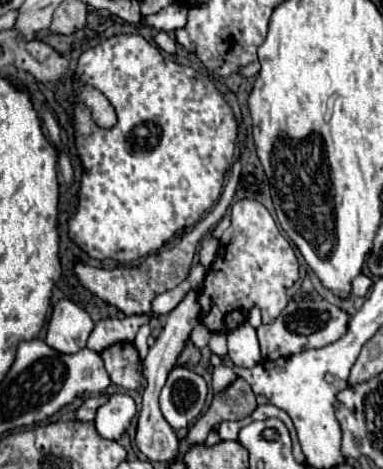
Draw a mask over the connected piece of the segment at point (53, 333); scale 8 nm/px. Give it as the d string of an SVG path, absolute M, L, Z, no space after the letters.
M60 299L52 309L46 343L58 353L76 353L84 349L92 329L94 323L86 309L70 299Z

